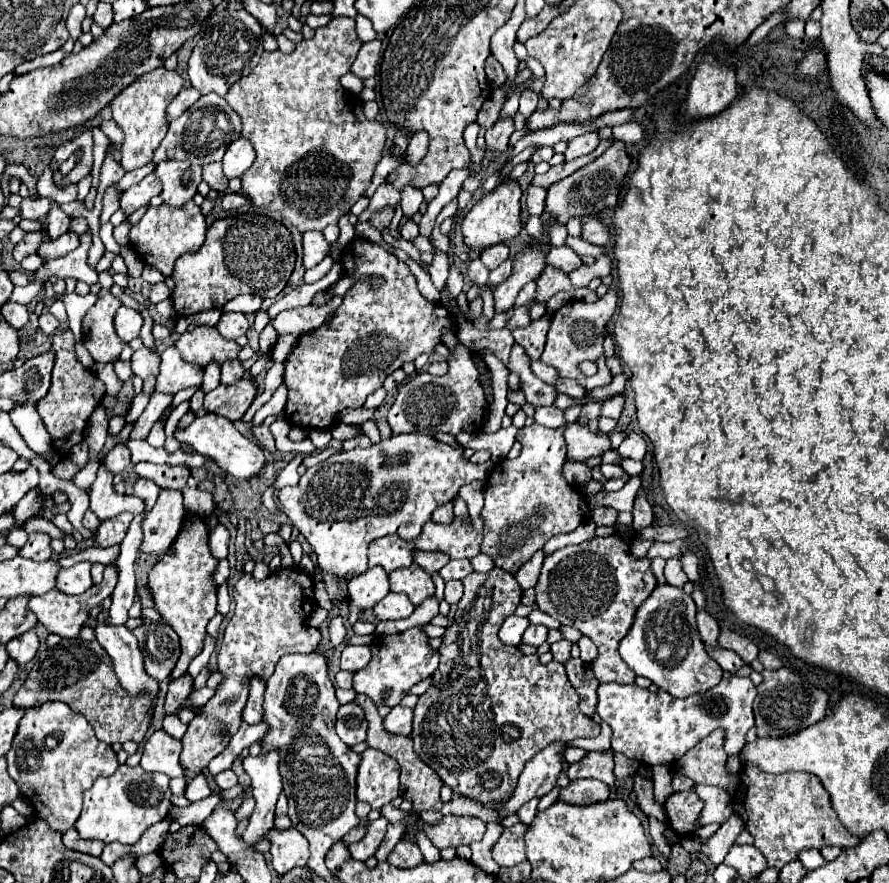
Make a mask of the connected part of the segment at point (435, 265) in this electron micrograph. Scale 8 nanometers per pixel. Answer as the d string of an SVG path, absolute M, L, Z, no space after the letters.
M432 245L432 255L434 255L434 261L432 261L432 269L430 269L430 277L436 285L436 289L440 291L446 283L446 277L448 277L448 255L444 255L442 251L438 251L434 245Z

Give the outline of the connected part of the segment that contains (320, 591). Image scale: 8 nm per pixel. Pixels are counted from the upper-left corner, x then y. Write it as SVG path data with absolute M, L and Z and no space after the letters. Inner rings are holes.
M322 581L318 582L314 587L314 597L317 601L318 606L328 609L331 611L333 609L333 603L328 596L325 589L324 583Z

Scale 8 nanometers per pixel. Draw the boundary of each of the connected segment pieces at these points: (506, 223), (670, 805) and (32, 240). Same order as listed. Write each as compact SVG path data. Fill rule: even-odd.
M508 179L504 183L500 183L494 191L490 191L488 195L484 195L464 217L462 221L462 235L464 235L464 243L470 249L486 249L490 245L508 241L512 237L518 235L522 223L520 223L520 197L522 197L522 189L518 185L516 179Z
M694 789L684 793L674 793L666 803L664 809L668 813L668 823L676 833L688 833L694 829L694 823L702 811L704 803L696 795Z
M36 231L36 233L26 233L26 237L24 237L24 239L14 247L14 251L12 251L16 263L20 263L26 255L36 253L36 249L38 249L40 243L42 243L42 235L40 235L38 231Z

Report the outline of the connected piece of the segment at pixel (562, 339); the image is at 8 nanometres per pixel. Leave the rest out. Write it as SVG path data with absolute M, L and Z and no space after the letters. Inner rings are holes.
M610 289L604 297L600 297L594 303L584 303L584 301L570 301L566 307L562 307L560 311L554 313L552 317L552 327L548 331L548 339L546 339L546 349L542 353L542 363L552 365L554 369L558 369L560 377L568 377L568 379L576 379L582 387L586 389L596 389L596 387L604 387L612 383L612 373L606 367L606 357L602 351L602 343L604 343L604 329L608 325L608 321L612 319L614 311L616 311L616 303L618 303L618 291ZM590 359L598 365L598 373L592 377L584 377L578 371L578 363Z

